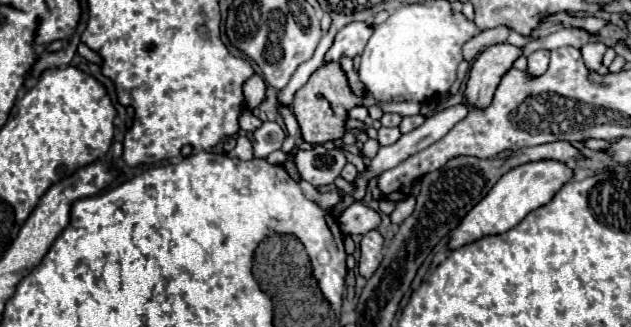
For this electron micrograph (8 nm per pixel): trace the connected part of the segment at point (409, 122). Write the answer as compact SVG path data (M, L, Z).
M415 115L415 117L403 117L403 121L401 121L401 125L399 125L399 131L401 131L401 133L409 133L409 131L417 129L417 127L419 127L423 121L425 121L425 117L423 117L423 115Z

